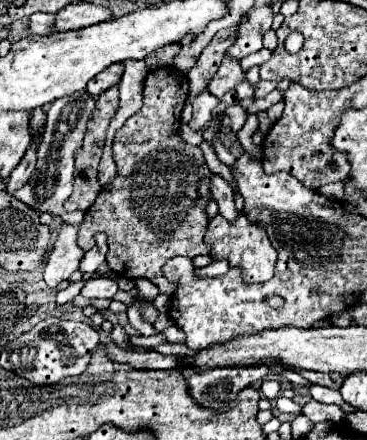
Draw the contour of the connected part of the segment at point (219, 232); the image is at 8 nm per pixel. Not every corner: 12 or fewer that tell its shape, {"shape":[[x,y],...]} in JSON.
{"shape":[[217,213],[205,241],[211,257],[243,269],[247,283],[273,277],[277,249],[245,213]]}

